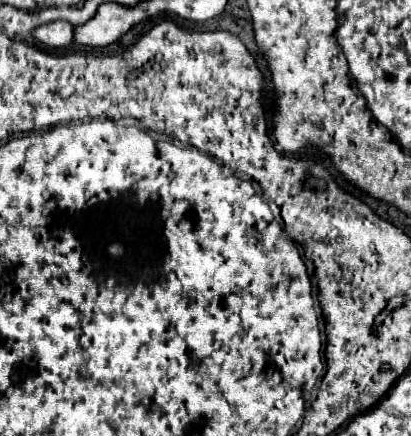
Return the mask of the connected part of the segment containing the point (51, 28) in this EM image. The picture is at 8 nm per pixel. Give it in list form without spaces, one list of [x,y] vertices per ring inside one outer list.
[[[52,21],[52,23],[46,23],[38,29],[34,29],[32,35],[48,47],[66,47],[74,41],[74,27],[72,27],[72,23]]]

